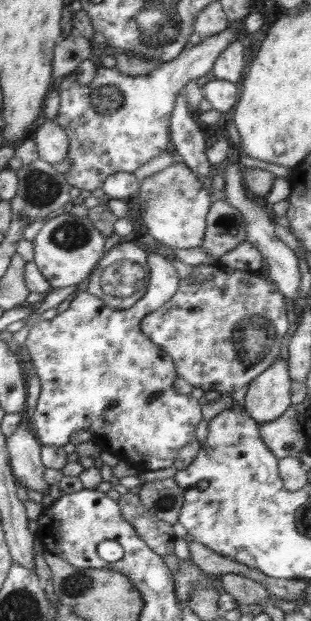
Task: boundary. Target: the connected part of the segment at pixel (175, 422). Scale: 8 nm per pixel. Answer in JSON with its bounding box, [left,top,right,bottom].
[24,254,203,473]

